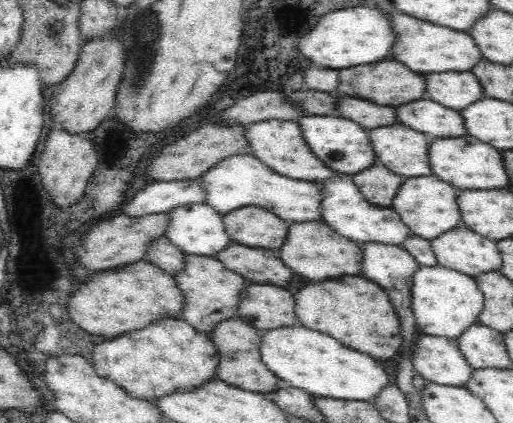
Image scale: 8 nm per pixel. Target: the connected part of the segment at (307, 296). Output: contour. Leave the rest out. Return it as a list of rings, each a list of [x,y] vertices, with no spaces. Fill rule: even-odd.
[[[343,275],[337,281],[307,285],[295,295],[295,313],[300,324],[339,339],[345,347],[367,353],[373,359],[393,359],[401,347],[399,317],[385,290],[370,279]]]

